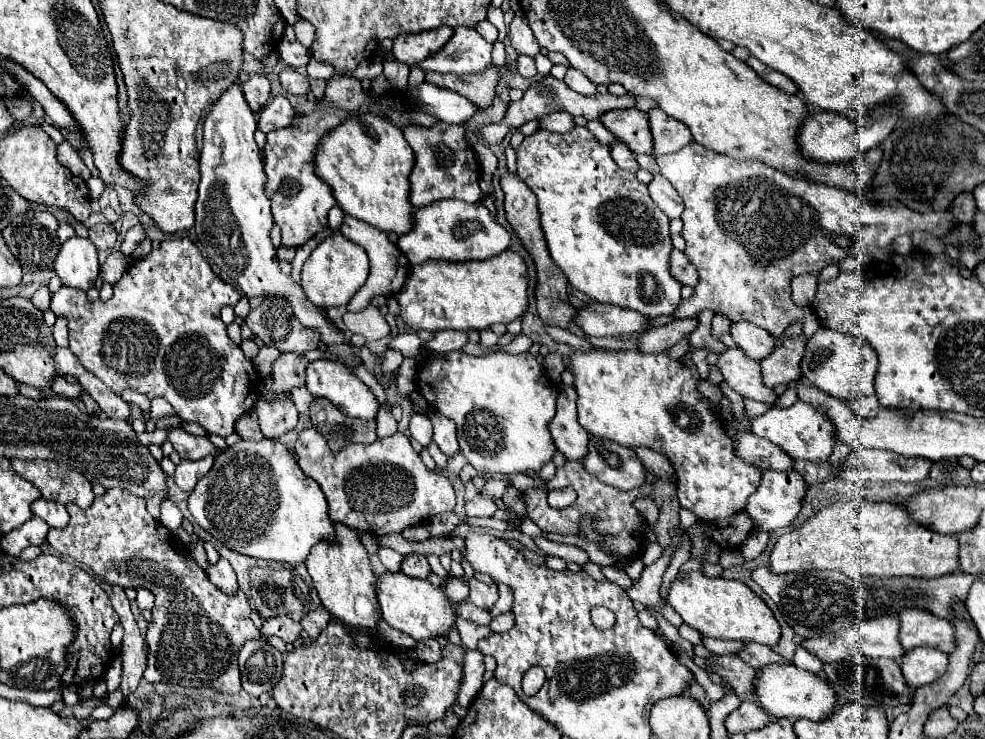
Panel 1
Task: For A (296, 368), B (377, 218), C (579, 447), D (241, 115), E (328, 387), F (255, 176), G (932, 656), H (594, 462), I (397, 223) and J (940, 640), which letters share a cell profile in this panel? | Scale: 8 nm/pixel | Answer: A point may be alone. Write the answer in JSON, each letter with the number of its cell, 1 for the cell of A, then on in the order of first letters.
{"A":1,"B":2,"C":3,"D":4,"E":5,"F":4,"G":6,"H":7,"I":2,"J":8}

